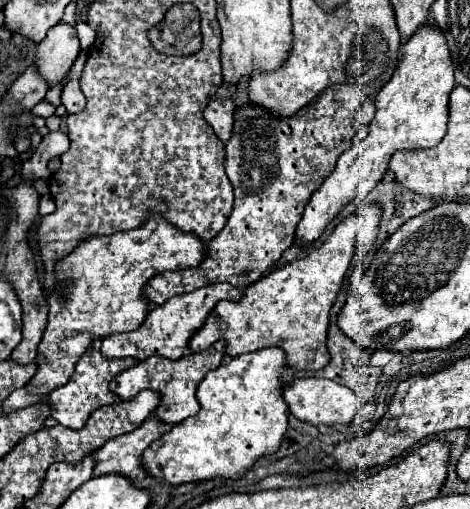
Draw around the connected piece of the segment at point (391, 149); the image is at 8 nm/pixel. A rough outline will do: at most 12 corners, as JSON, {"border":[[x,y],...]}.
{"border":[[438,27],[400,47],[366,139],[312,193],[294,243],[310,247],[366,197],[396,151],[448,129],[452,59]]}

